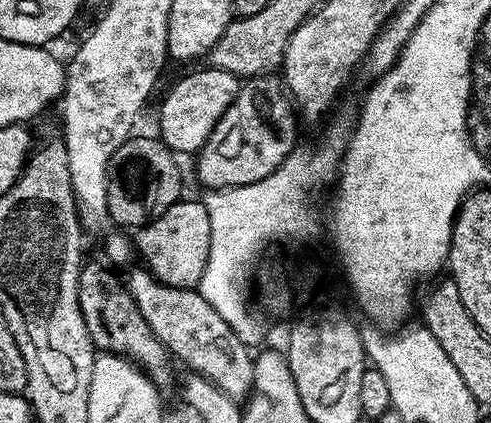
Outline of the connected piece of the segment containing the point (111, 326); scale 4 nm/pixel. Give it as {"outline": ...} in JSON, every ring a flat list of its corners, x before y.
{"outline":[[81,265,78,280,78,304,82,308,82,320,86,320,86,328,90,332,90,340,97,351,109,354,123,354,132,359,148,379,158,388,165,388,172,382,173,359,168,349,150,332,150,324,142,320,142,312,138,312,138,304,130,296,123,281,111,274,107,265]]}

